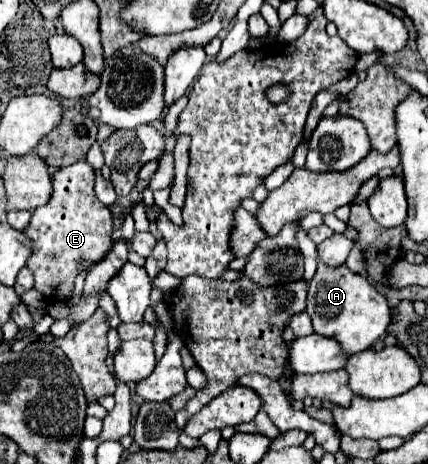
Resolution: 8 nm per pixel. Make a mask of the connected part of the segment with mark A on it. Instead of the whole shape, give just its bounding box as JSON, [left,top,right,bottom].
[307,260,391,354]

